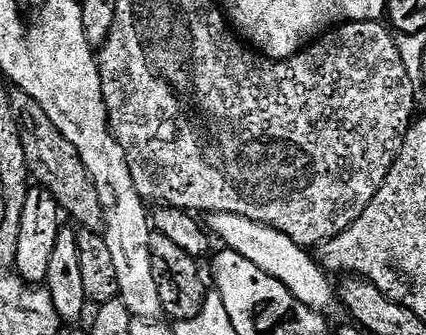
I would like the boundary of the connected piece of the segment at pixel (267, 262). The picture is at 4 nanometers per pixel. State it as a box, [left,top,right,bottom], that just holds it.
[205,214,337,312]

